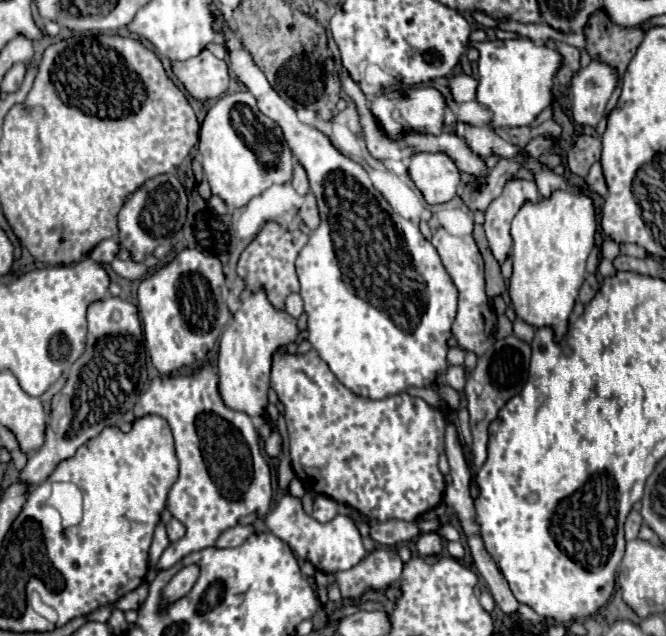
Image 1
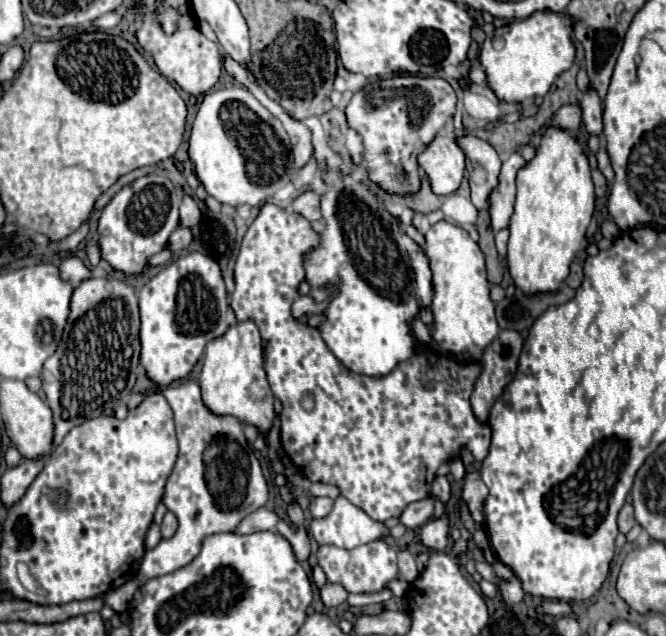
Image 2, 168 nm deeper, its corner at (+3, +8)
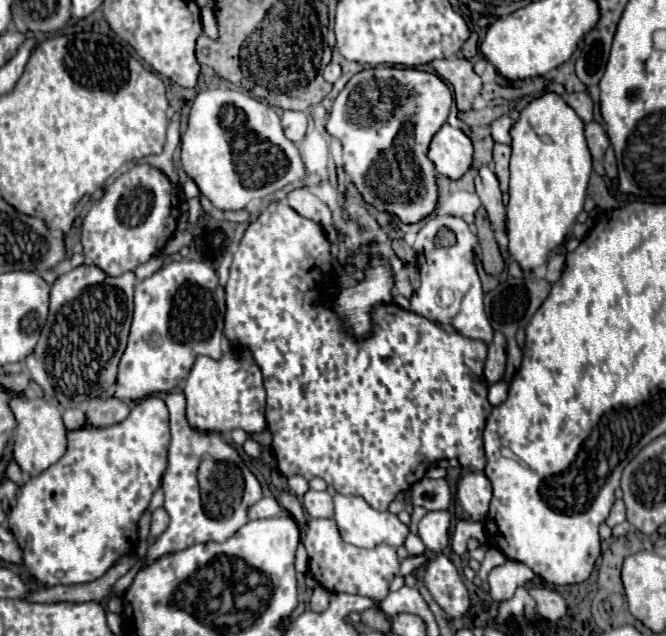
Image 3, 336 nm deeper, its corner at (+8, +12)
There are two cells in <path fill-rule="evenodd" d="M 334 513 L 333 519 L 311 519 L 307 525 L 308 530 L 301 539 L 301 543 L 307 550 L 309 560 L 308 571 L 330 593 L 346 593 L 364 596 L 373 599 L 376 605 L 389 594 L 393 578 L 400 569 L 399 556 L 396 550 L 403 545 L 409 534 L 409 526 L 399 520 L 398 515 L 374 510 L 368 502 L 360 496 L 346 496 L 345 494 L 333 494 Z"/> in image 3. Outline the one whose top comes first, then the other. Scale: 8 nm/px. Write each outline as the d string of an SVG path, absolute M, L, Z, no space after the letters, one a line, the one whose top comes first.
M339 493L333 494L333 503L333 520L337 526L337 532L339 532L340 537L347 544L369 549L386 543L398 549L405 543L404 540L406 540L407 534L409 534L409 526L403 524L399 520L398 515L390 513L388 509L385 512L380 512L374 510L360 496L346 496Z
M309 518L307 528L301 543L307 550L308 571L319 585L330 593L346 593L371 598L376 605L384 600L401 565L396 548L386 543L369 549L347 544L337 532L333 519Z

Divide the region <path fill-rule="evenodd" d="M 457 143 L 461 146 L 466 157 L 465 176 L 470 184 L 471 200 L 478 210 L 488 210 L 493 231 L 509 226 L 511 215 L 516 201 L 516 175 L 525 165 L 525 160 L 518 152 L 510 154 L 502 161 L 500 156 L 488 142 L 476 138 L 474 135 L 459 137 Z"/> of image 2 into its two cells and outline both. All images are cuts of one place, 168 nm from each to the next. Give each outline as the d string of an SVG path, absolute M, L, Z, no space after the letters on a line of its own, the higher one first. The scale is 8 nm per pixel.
M474 135L459 137L457 143L465 153L465 177L470 184L472 203L478 210L488 210L490 195L499 184L502 160L493 146Z
M519 151L502 161L499 184L489 198L488 211L493 231L509 226L516 201L516 175L525 162Z

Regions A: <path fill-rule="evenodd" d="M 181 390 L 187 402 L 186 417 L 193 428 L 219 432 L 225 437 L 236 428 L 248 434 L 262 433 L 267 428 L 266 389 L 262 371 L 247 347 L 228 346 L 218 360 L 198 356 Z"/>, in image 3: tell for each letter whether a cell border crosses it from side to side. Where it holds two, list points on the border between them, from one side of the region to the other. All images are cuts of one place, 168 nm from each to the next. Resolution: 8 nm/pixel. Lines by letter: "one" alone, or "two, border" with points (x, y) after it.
A: one

